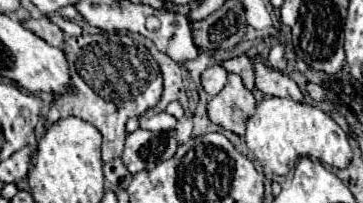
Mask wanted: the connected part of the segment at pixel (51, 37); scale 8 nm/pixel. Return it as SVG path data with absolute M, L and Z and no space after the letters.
M47 17L29 19L29 21L25 21L25 27L29 31L33 31L35 35L39 35L41 39L45 39L49 45L63 47L63 31L55 23L51 23Z

